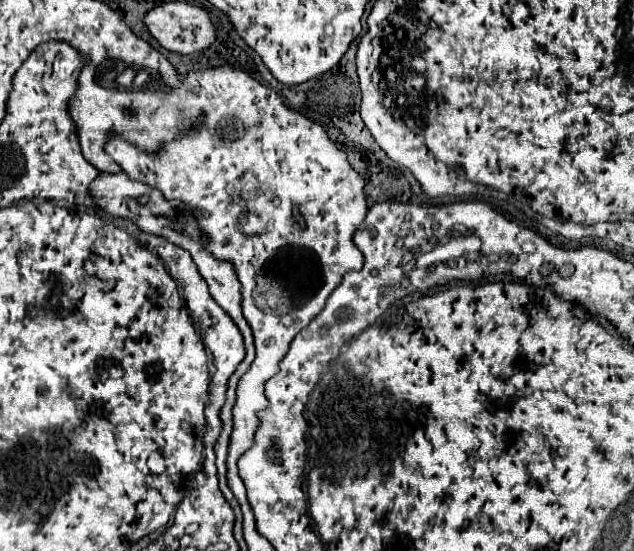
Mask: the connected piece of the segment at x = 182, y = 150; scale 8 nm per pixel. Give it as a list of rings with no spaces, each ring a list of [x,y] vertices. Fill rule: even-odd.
[[[219,65],[219,67],[207,67],[207,69],[201,69],[201,71],[189,71],[187,75],[181,75],[181,81],[185,83],[183,89],[191,89],[193,93],[201,95],[207,99],[207,105],[203,107],[203,123],[201,125],[195,125],[191,129],[187,129],[183,135],[175,137],[175,141],[169,141],[169,143],[163,143],[159,151],[155,153],[147,153],[143,149],[137,149],[135,143],[129,143],[123,135],[109,135],[107,139],[107,145],[105,145],[105,153],[125,171],[125,175],[133,181],[141,181],[149,187],[155,187],[163,193],[165,199],[181,199],[183,201],[183,207],[187,209],[187,213],[193,213],[195,217],[195,223],[199,227],[199,231],[207,237],[207,251],[209,253],[219,253],[217,259],[223,259],[223,261],[229,261],[233,263],[235,267],[235,273],[237,273],[237,279],[241,283],[241,309],[243,309],[243,315],[247,319],[247,323],[251,325],[253,329],[253,337],[255,337],[255,349],[257,349],[257,355],[255,355],[255,361],[251,363],[249,371],[239,379],[239,385],[237,385],[237,401],[235,401],[235,407],[233,407],[233,433],[231,433],[231,441],[229,441],[229,453],[227,453],[227,485],[229,489],[233,491],[235,499],[239,501],[241,505],[241,513],[243,513],[243,535],[247,533],[247,525],[251,525],[253,521],[253,513],[251,513],[251,505],[247,501],[247,495],[245,495],[245,485],[237,473],[237,459],[243,455],[243,451],[247,451],[251,445],[253,445],[253,435],[259,427],[259,419],[257,419],[257,411],[259,409],[265,409],[267,407],[267,397],[263,393],[263,383],[267,379],[271,379],[277,371],[279,371],[279,361],[285,357],[287,349],[289,349],[289,343],[293,341],[293,337],[309,325],[309,321],[325,307],[325,301],[327,297],[333,293],[333,289],[337,289],[337,285],[341,283],[343,275],[349,273],[349,271],[359,271],[363,267],[363,255],[361,251],[355,247],[353,243],[353,233],[355,229],[363,223],[365,219],[365,213],[367,213],[367,203],[365,203],[365,193],[363,193],[363,187],[365,187],[365,179],[363,175],[359,175],[347,161],[347,155],[329,139],[327,131],[307,119],[305,115],[287,107],[283,98],[271,87],[265,87],[261,85],[259,81],[255,81],[247,71],[243,69],[235,69],[231,65]],[[247,183],[251,183],[253,187],[245,187]],[[259,305],[293,305],[289,313],[285,315],[277,315],[275,311],[271,311],[269,307],[267,309],[259,309]]]

